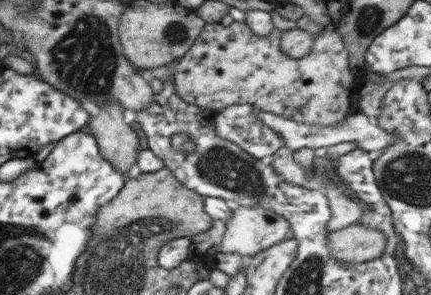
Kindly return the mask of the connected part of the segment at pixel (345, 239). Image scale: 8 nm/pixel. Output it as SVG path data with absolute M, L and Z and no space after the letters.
M360 221L328 233L327 248L337 261L355 264L375 260L387 246L387 236Z

